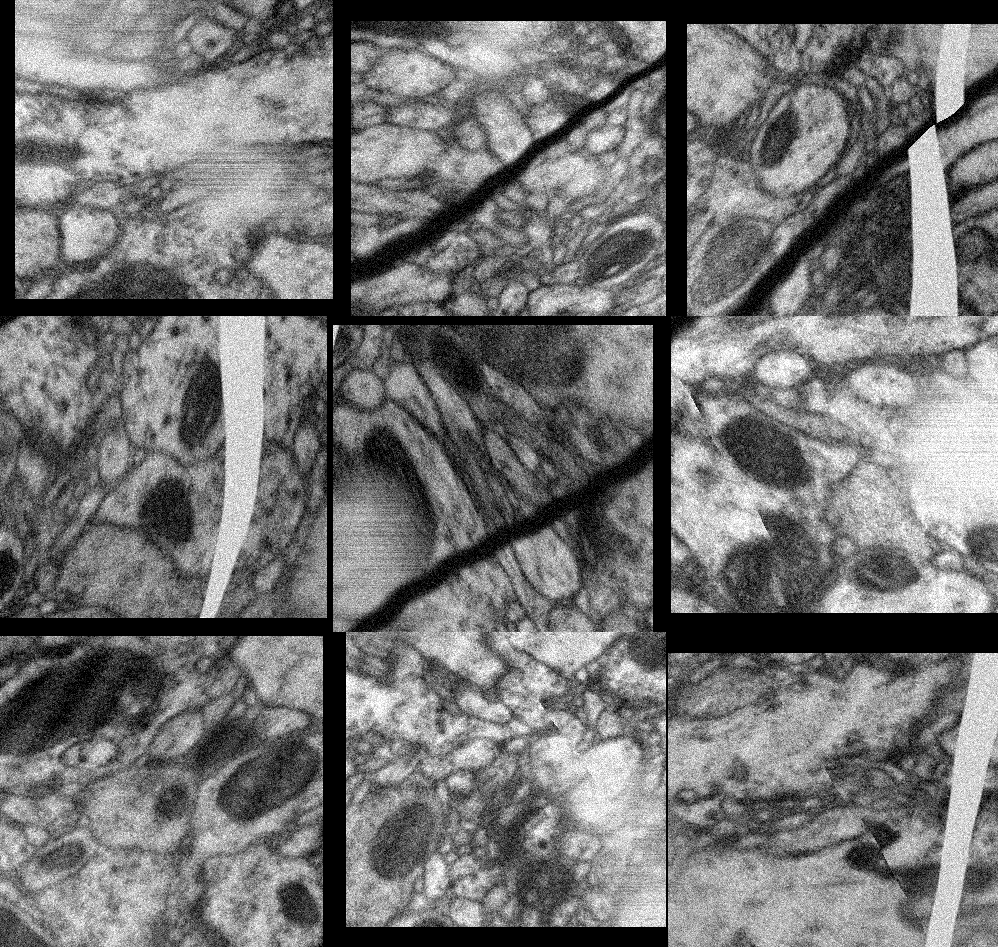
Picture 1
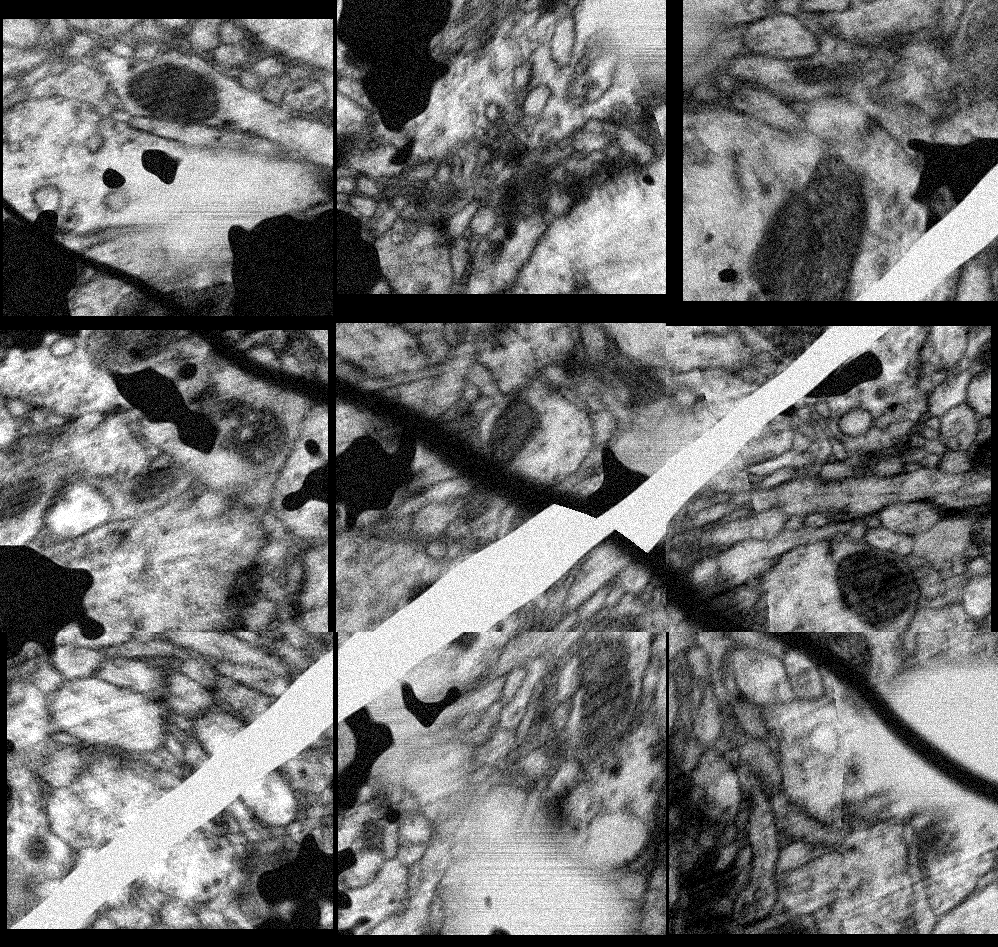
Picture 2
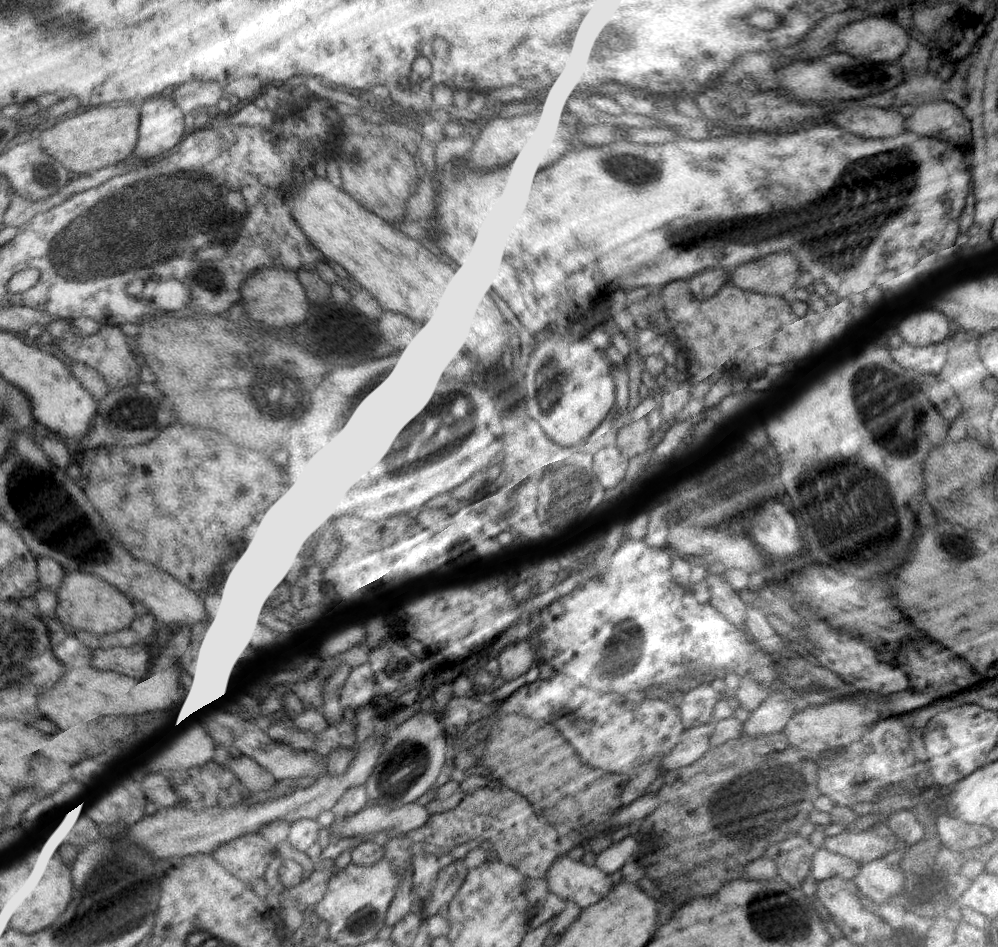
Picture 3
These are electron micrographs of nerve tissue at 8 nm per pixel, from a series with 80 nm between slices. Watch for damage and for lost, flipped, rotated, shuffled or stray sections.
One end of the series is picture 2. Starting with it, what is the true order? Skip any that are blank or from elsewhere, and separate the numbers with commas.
2, 3, 1

